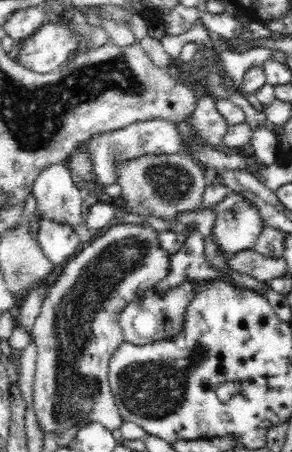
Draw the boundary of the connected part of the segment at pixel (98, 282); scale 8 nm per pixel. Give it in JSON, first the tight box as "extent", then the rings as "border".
{"extent":[32,224,170,435],"border":[[[118,224],[102,236],[84,244],[73,259],[63,264],[57,280],[49,286],[41,312],[35,319],[32,340],[37,347],[33,398],[36,415],[45,432],[57,435],[74,425],[101,423],[110,431],[122,427],[123,417],[109,384],[109,363],[117,347],[125,341],[119,324],[119,313],[132,300],[154,288],[168,271],[170,255],[158,248],[159,233],[142,224]]]}

